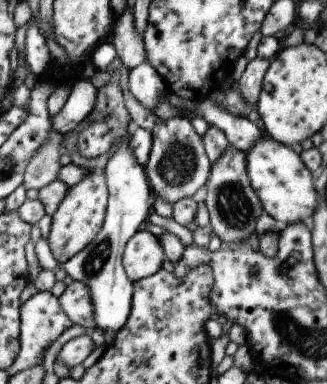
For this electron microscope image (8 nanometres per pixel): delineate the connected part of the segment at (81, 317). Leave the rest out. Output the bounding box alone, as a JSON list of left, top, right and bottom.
[58,280,95,332]

